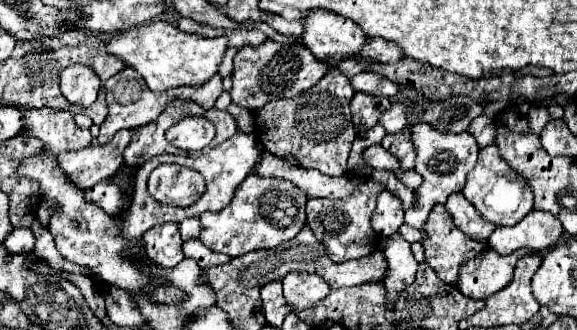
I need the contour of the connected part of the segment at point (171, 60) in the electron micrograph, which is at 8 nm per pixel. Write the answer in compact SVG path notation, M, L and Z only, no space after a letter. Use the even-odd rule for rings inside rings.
M152 20L142 26L130 28L126 32L118 32L112 36L106 46L114 56L122 58L126 66L134 66L134 70L146 80L152 92L162 92L178 86L202 86L214 74L218 74L218 66L228 50L228 38L202 38L194 34L186 34L164 20Z

